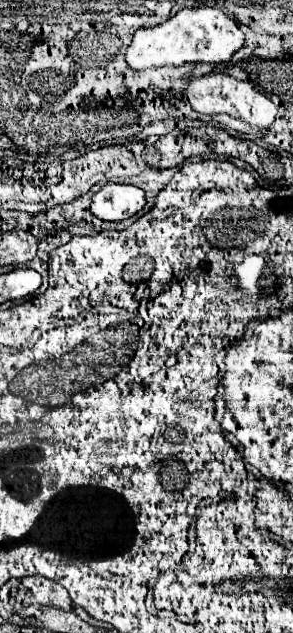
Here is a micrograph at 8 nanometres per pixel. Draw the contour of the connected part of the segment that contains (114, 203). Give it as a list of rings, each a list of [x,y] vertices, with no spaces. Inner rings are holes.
[[[106,183],[92,197],[92,213],[102,221],[122,221],[140,213],[146,205],[146,195],[140,187]]]

